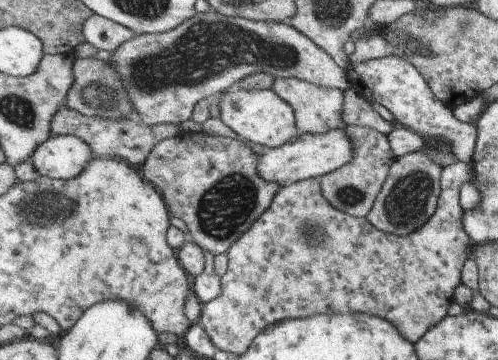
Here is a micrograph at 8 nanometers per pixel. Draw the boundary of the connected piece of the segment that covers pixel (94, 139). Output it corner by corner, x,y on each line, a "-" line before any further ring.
64,105
52,120
52,133
53,135
77,135
90,144
95,157
122,158
140,169
158,143
181,133
181,125
160,124
159,126
149,126
140,120
95,118

